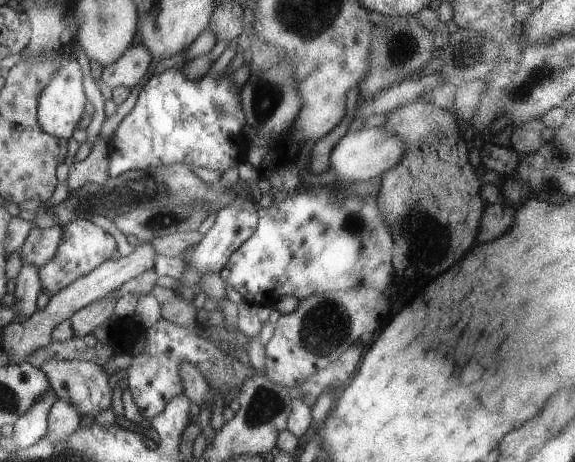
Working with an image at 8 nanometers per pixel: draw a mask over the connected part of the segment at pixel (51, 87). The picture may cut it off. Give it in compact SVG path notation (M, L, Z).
M77 61L67 62L65 66L59 68L49 79L49 82L43 87L38 96L38 121L42 129L47 134L54 135L55 138L67 138L67 141L73 136L73 130L77 122L83 116L87 104L87 96L83 90L83 74L81 66Z

